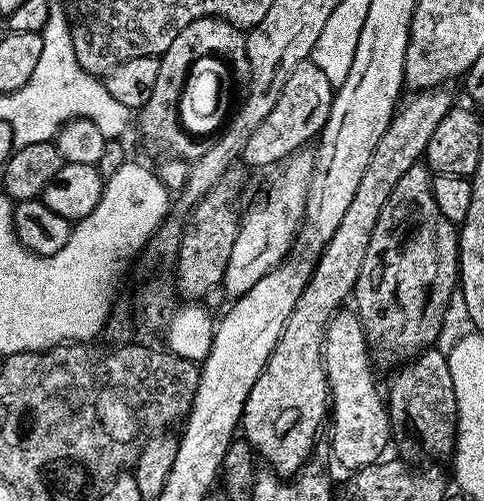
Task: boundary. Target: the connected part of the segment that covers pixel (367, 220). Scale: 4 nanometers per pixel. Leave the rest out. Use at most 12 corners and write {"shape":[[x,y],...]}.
{"shape":[[447,89],[400,102],[245,401],[242,438],[280,477],[329,415],[324,330],[348,302],[393,185]]}

